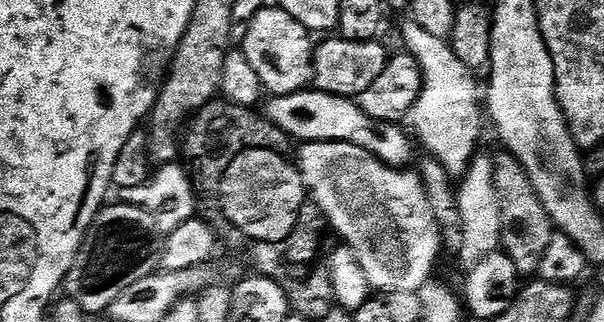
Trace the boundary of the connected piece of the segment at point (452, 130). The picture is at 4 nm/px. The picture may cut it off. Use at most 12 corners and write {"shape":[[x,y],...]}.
{"shape":[[405,21],[422,72],[410,123],[427,157],[464,177],[486,126],[477,75]]}

